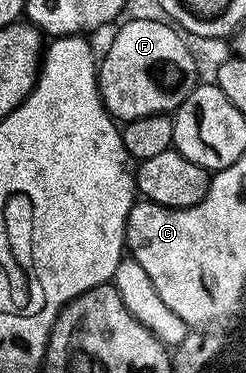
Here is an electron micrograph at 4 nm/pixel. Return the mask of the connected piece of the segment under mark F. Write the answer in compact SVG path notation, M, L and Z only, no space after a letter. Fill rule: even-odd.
M165 19L120 25L110 44L108 54L104 54L98 64L98 93L115 121L173 114L200 83L193 52L183 33Z

